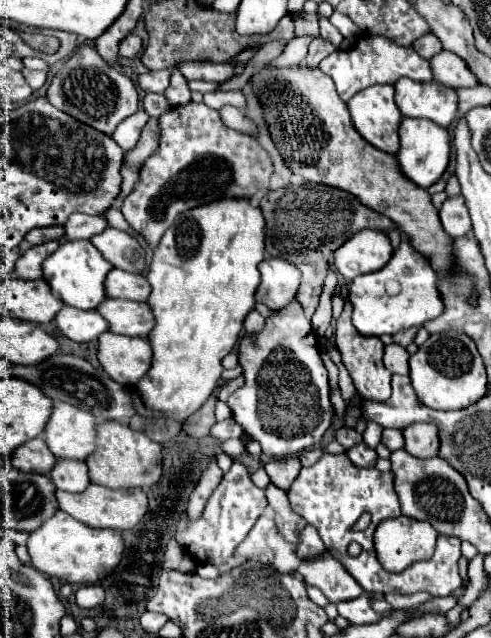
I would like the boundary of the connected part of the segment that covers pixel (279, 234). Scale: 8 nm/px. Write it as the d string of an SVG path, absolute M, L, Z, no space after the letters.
M289 185L289 189L283 187L269 191L259 205L267 221L267 257L283 257L301 271L301 293L297 293L297 301L301 303L307 319L313 317L319 305L323 279L331 267L335 249L361 229L395 229L385 215L365 207L347 191L327 185Z

